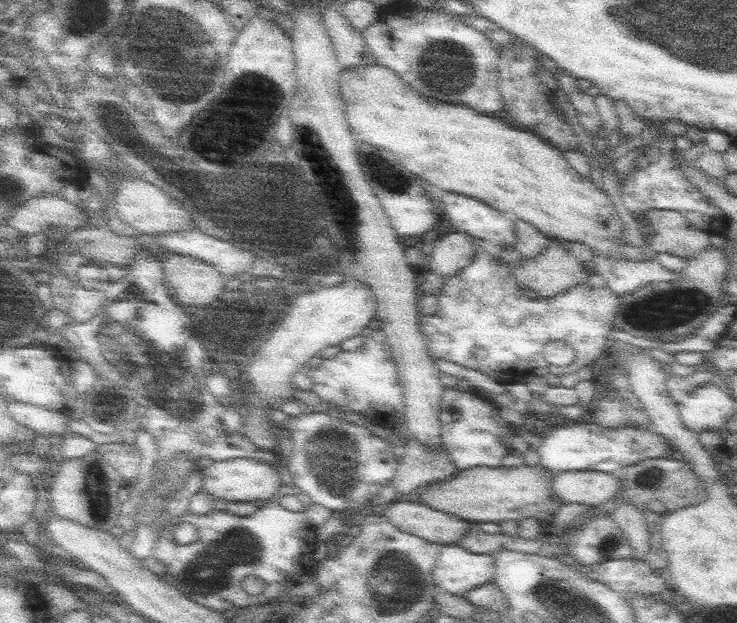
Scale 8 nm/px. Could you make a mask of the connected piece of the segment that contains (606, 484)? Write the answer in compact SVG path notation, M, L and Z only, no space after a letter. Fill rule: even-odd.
M568 471L553 477L553 489L564 504L604 504L615 498L621 482L615 473Z

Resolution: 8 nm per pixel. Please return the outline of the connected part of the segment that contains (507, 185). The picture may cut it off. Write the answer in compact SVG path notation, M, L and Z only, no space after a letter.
M370 64L360 69L342 71L340 96L344 98L346 116L351 131L360 134L360 140L376 148L386 148L420 180L434 186L436 190L457 192L473 196L514 220L523 220L536 226L549 238L572 243L587 244L595 256L612 258L612 262L623 262L620 246L623 240L624 222L620 219L614 203L601 186L571 168L562 151L546 142L541 136L516 128L504 119L480 114L474 109L454 104L440 104L409 87L392 68Z

